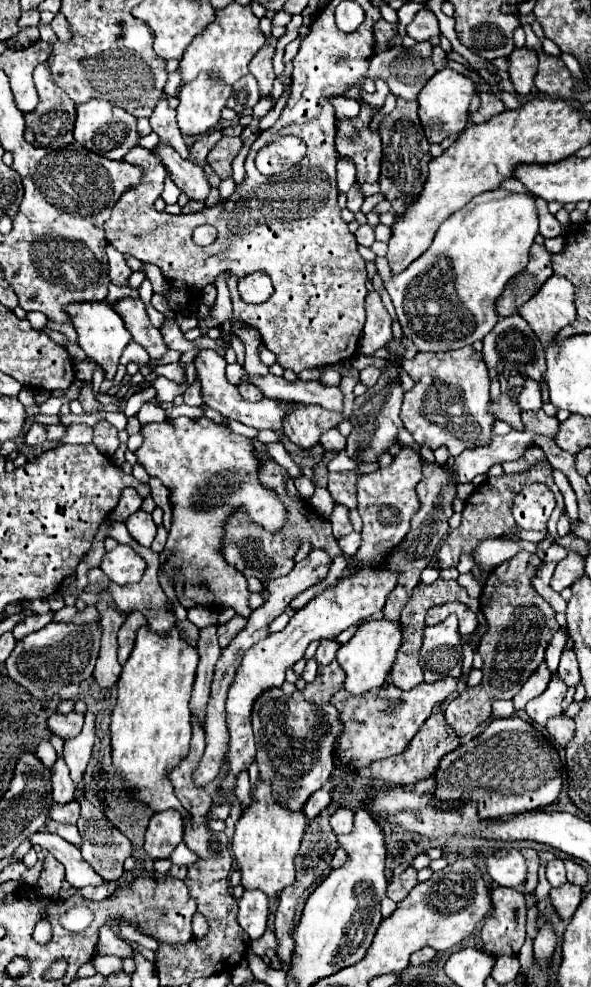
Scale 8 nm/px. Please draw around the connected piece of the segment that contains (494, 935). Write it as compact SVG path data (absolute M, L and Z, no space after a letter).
M492 888L492 910L484 920L480 938L492 956L518 954L526 936L526 900L514 888Z

